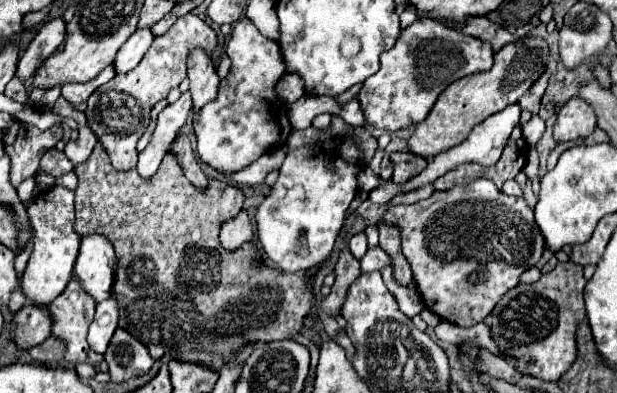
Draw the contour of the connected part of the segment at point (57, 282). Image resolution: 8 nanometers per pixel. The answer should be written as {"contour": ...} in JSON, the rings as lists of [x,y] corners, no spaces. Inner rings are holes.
{"contour":[[[53,186],[49,192],[43,192],[33,198],[31,206],[27,208],[27,214],[35,230],[35,242],[25,274],[21,278],[21,290],[31,304],[47,306],[65,290],[67,282],[71,280],[75,258],[79,254],[81,236],[73,230],[73,192],[63,186]]]}

